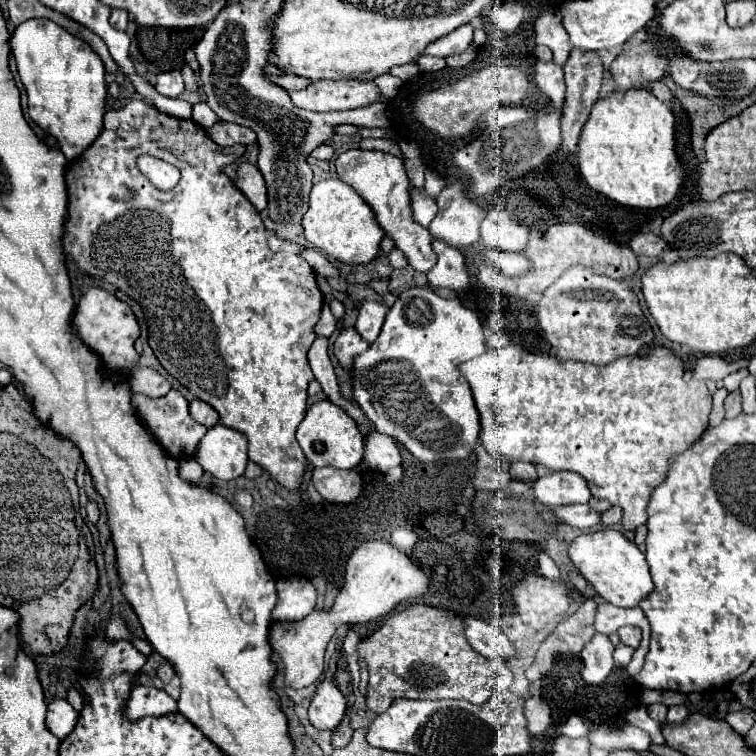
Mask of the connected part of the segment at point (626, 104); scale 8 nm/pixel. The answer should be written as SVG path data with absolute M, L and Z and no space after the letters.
M628 90L628 92L624 92L624 94L618 94L618 92L612 92L612 94L608 94L606 98L602 98L602 100L598 100L594 106L592 106L592 112L590 112L590 118L588 118L588 122L584 124L584 128L582 128L582 134L580 134L580 144L578 144L578 166L580 166L580 174L582 174L582 178L586 180L586 184L592 188L592 190L596 190L596 192L600 192L600 194L604 194L606 198L610 198L610 200L614 200L614 202L618 202L618 204L622 204L622 206L628 206L628 208L660 208L660 206L666 206L666 204L670 204L678 194L680 194L680 190L682 190L682 186L684 186L684 182L686 182L686 170L684 170L684 166L682 166L682 162L680 162L680 158L678 158L678 154L676 154L676 118L674 118L674 114L670 112L670 108L664 104L664 102L660 102L650 90Z

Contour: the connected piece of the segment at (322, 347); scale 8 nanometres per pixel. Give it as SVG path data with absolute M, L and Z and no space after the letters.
M316 338L312 348L308 350L308 360L310 360L310 368L314 372L314 378L322 384L322 390L324 394L334 402L338 404L340 408L344 408L360 426L360 430L364 434L370 434L372 430L372 424L368 422L368 418L362 414L362 410L358 406L354 406L354 402L346 400L342 394L340 394L340 388L338 388L338 382L336 382L336 374L334 374L334 368L332 368L332 362L328 358L328 338Z

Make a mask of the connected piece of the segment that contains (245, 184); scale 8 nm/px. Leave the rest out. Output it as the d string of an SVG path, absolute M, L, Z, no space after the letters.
M240 164L236 170L236 188L254 204L254 208L260 212L266 208L266 184L262 174L254 164Z

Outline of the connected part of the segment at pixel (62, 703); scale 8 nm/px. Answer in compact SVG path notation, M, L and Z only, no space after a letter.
M52 700L48 704L48 716L46 716L46 726L50 732L64 740L76 726L78 712L68 704L68 700Z

